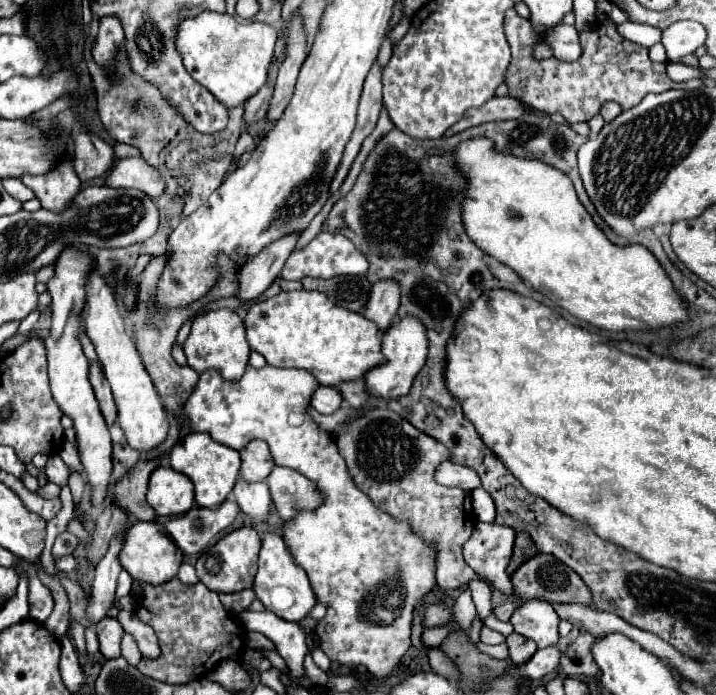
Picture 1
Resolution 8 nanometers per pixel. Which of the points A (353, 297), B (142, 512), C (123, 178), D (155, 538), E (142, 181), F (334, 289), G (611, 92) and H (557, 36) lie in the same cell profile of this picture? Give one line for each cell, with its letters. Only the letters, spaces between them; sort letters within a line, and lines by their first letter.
A F
B
C E
D
G
H

